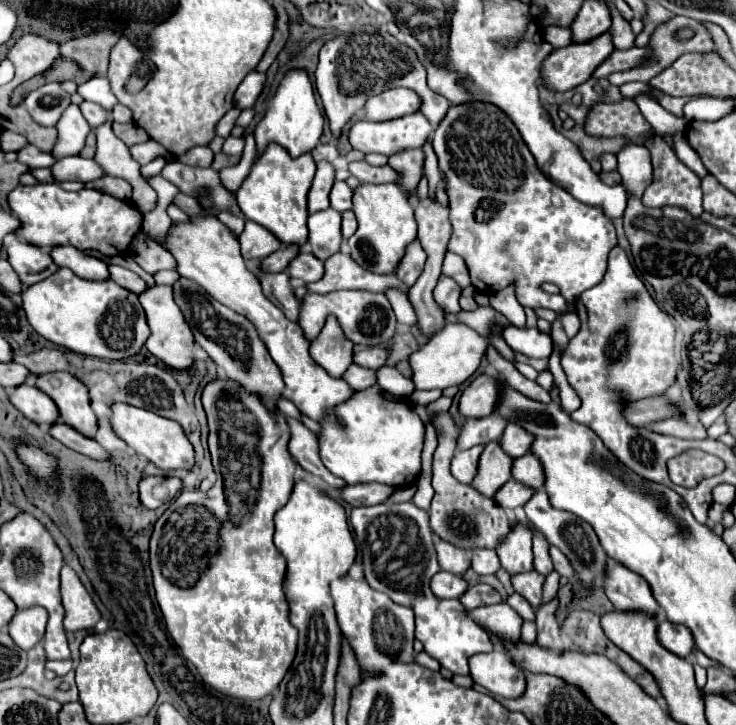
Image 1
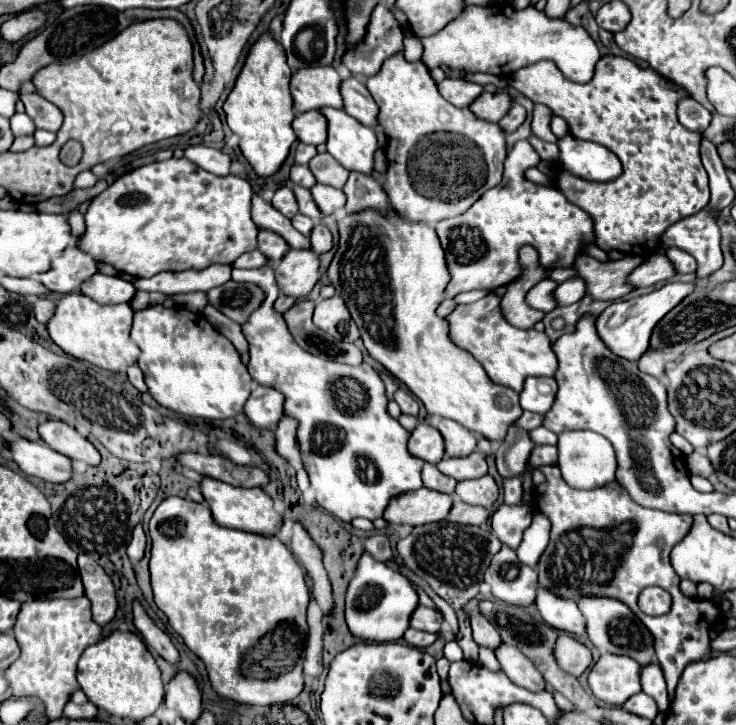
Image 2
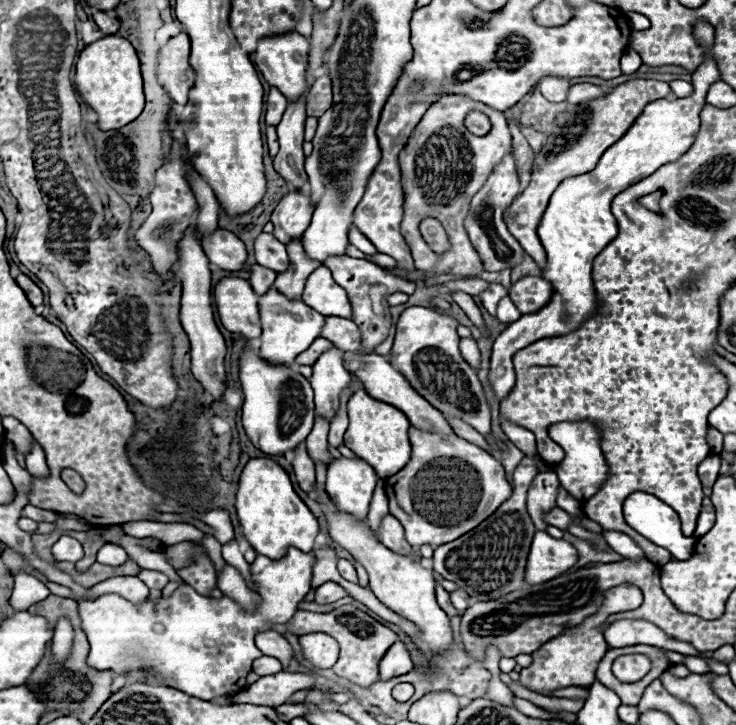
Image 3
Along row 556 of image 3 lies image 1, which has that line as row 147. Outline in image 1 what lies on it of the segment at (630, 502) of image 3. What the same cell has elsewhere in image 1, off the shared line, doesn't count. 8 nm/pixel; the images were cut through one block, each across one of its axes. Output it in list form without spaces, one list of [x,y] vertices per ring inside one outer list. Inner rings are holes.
[[[676,134],[676,136],[672,138],[672,148],[674,148],[676,156],[680,158],[680,162],[684,162],[684,164],[686,164],[698,178],[708,176],[708,170],[706,170],[704,164],[700,162],[698,154],[684,142],[684,134]]]

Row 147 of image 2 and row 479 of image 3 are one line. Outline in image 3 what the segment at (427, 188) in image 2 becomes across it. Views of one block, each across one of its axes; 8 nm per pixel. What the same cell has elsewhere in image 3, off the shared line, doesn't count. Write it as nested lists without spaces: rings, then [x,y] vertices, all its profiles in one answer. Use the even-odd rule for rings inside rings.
[[[414,426],[408,434],[412,442],[412,458],[400,472],[386,478],[386,496],[390,514],[402,522],[406,540],[414,548],[422,544],[440,546],[460,538],[484,522],[504,500],[508,500],[508,496],[512,496],[512,486],[504,478],[502,464],[486,450],[460,436],[428,434]],[[476,486],[480,486],[480,496],[478,502],[472,502],[472,496],[466,498],[466,494],[468,488],[472,490]]]

